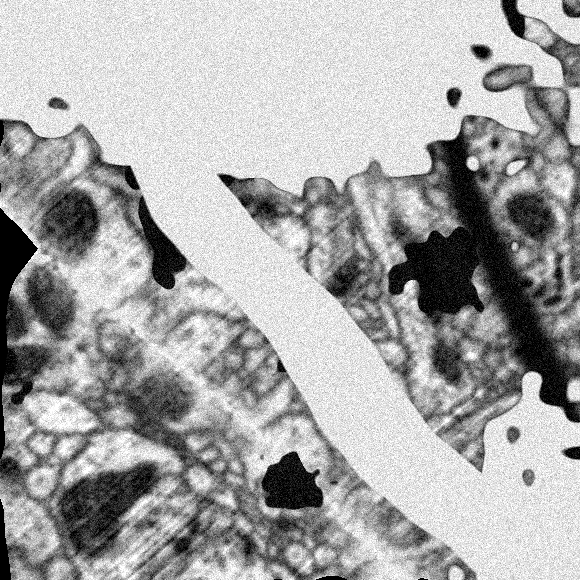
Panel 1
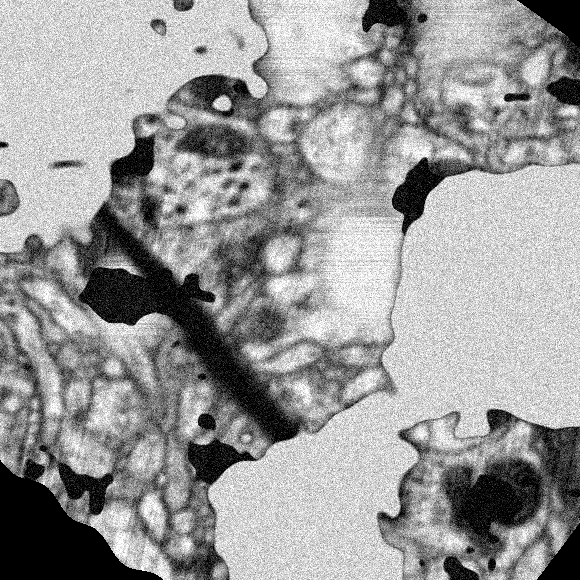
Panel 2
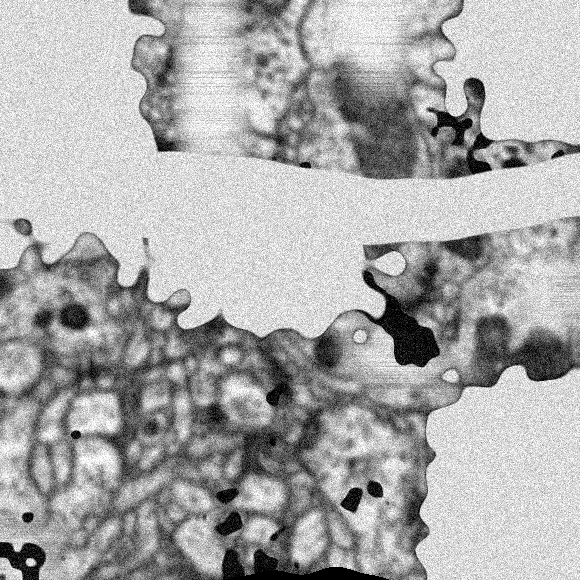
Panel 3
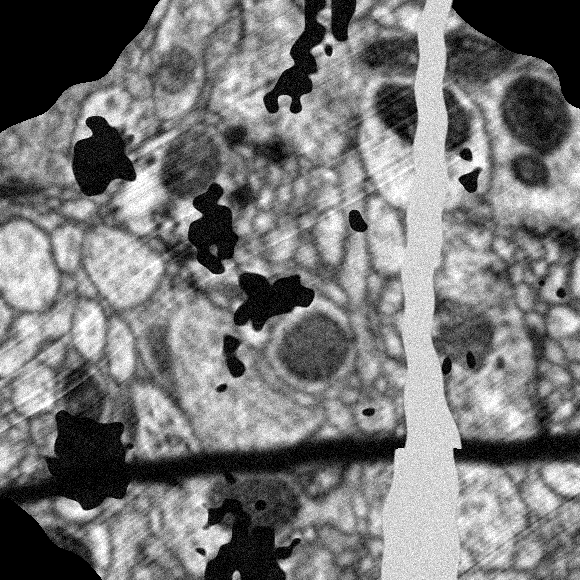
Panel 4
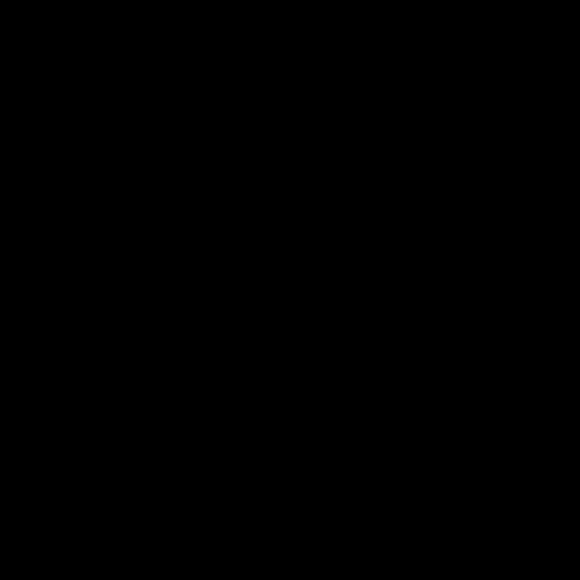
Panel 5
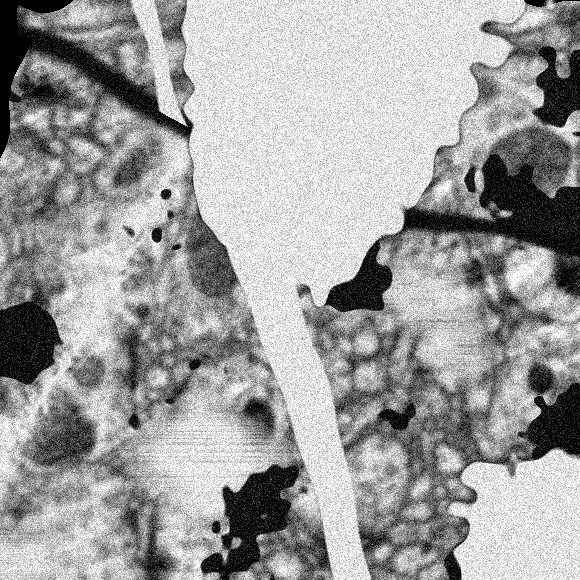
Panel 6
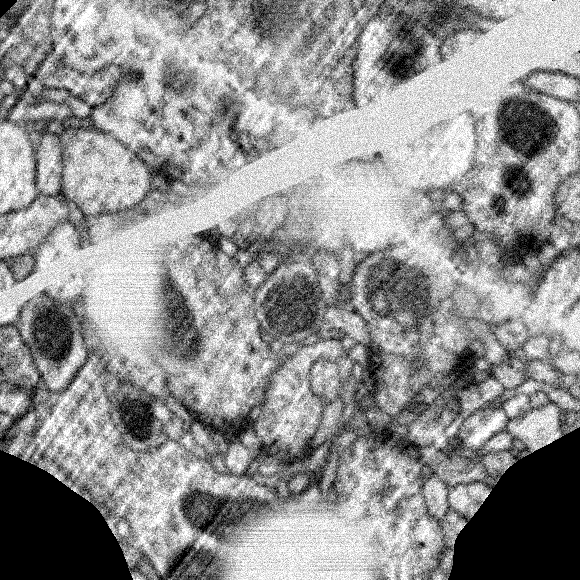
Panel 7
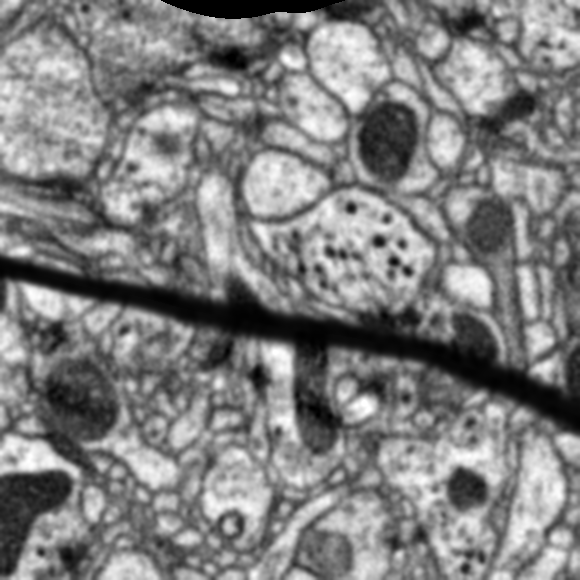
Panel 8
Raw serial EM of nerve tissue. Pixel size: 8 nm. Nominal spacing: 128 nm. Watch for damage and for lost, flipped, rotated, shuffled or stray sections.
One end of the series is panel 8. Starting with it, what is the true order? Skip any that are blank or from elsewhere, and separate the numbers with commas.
8, 1, 2, 4, 7, 3, 6

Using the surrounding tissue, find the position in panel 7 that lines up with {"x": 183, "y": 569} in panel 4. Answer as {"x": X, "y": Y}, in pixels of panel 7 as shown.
{"x": 154, "y": 564}

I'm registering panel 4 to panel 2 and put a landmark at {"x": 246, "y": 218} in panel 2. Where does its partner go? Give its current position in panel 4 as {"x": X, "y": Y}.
{"x": 198, "y": 367}

